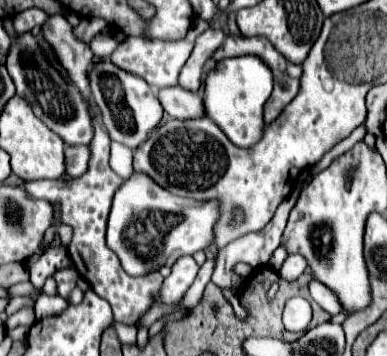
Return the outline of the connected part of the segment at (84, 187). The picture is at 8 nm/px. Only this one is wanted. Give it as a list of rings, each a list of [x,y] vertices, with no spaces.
[[[91,111],[91,119],[93,119],[95,133],[89,143],[91,159],[89,159],[87,173],[77,179],[69,179],[69,181],[63,181],[63,179],[29,181],[29,183],[25,183],[25,189],[35,199],[45,199],[45,201],[53,203],[59,209],[61,223],[65,223],[73,229],[73,237],[67,245],[69,257],[71,257],[75,269],[79,271],[79,275],[83,275],[91,283],[91,289],[111,305],[113,321],[123,323],[123,325],[135,325],[137,319],[147,311],[149,305],[153,305],[155,297],[159,295],[163,277],[159,271],[151,271],[151,275],[147,273],[143,277],[127,275],[123,271],[117,255],[105,243],[105,229],[107,229],[107,215],[111,209],[111,199],[123,179],[119,179],[119,175],[115,175],[107,163],[111,139],[107,137],[107,131],[103,131],[103,125],[101,125],[99,117],[95,115],[95,111]]]

